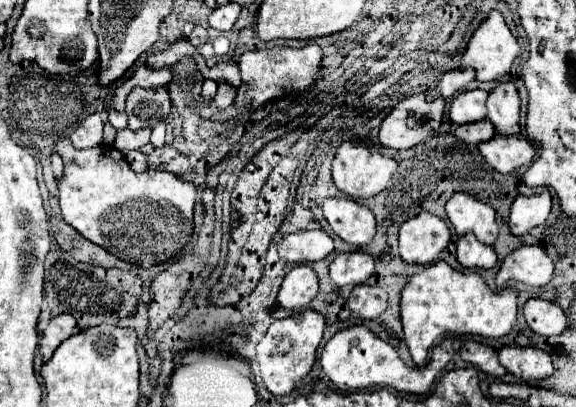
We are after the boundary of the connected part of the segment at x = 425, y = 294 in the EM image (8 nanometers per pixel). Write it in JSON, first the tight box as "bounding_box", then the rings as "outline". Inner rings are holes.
{"bounding_box":[400,261,516,367],"outline":[[[436,261],[424,271],[412,275],[402,289],[400,315],[404,339],[418,367],[426,363],[430,347],[448,333],[504,337],[516,323],[516,289],[506,287],[492,291],[478,273],[462,273],[452,269],[446,261]]]}

